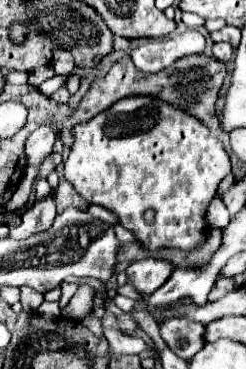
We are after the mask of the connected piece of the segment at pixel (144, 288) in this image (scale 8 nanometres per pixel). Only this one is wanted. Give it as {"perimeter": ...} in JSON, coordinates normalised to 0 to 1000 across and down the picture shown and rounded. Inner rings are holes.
{"perimeter":[[[573,702],[573,707],[549,707],[533,713],[508,740],[516,740],[516,756],[541,767],[549,789],[565,789],[573,799],[606,799],[622,794],[630,783],[646,783],[679,751],[695,745],[711,724],[687,713],[687,707],[654,707],[654,702]]]}

